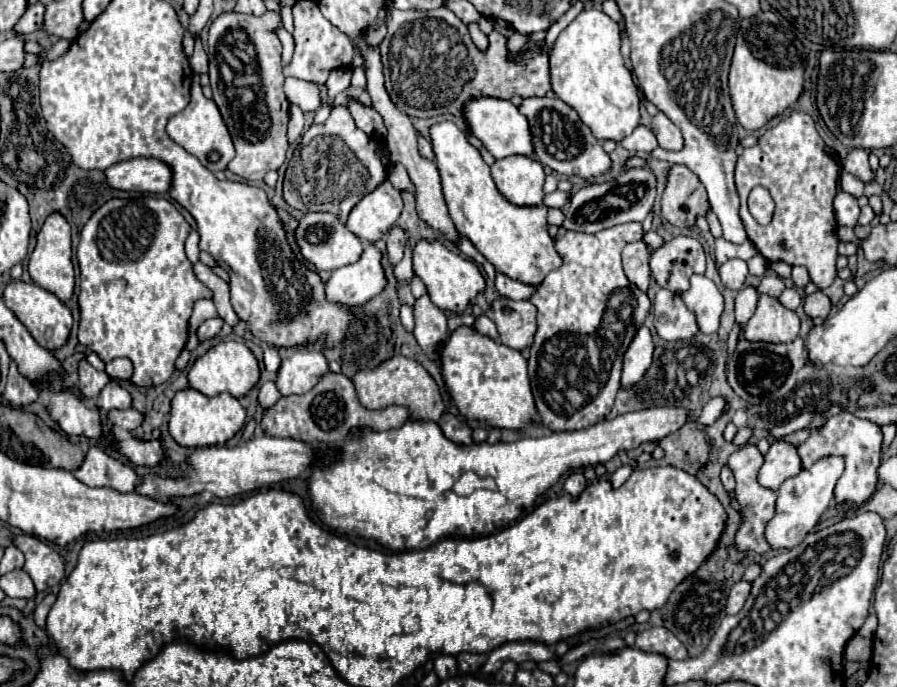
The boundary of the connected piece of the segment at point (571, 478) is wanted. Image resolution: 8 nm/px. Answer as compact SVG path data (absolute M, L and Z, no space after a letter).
M571 472L571 474L567 476L567 480L565 480L565 490L567 490L573 498L577 498L585 486L587 486L587 480L585 480L585 476L583 476L581 472Z

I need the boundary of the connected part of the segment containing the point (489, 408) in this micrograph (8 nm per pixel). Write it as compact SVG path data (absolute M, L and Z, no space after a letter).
M459 326L449 332L449 338L439 344L437 352L445 386L463 416L509 430L531 424L535 402L529 388L527 360L521 352L479 334L471 326Z

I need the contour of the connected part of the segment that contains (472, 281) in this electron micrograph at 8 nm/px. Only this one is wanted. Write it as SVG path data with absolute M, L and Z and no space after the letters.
M421 240L413 248L413 272L423 280L431 302L443 312L461 314L469 304L473 304L475 296L485 290L485 278L475 262L463 258L461 254L449 250L441 240Z

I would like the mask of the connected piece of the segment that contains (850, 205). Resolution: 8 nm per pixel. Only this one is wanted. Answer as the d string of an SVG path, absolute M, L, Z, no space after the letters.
M839 190L835 200L833 200L833 208L835 208L835 218L839 224L851 226L851 228L857 224L859 204L851 194L845 194L843 190Z

